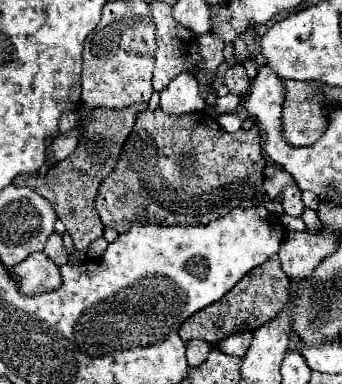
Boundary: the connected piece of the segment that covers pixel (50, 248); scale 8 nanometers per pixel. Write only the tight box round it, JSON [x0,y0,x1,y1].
[44,233,68,265]

